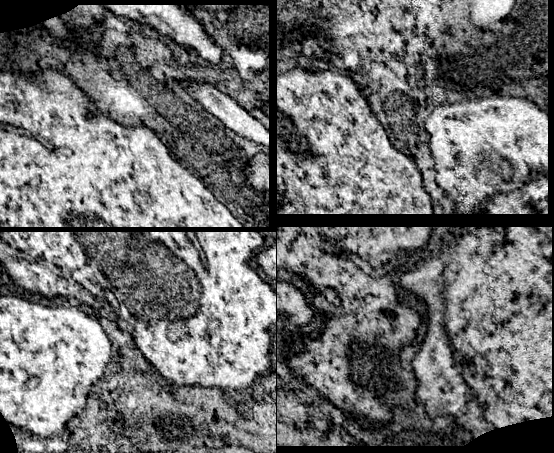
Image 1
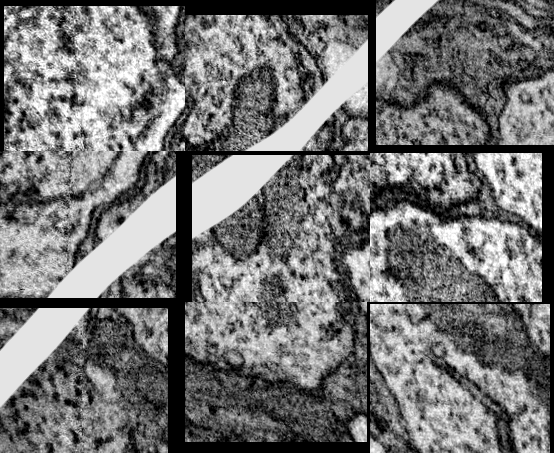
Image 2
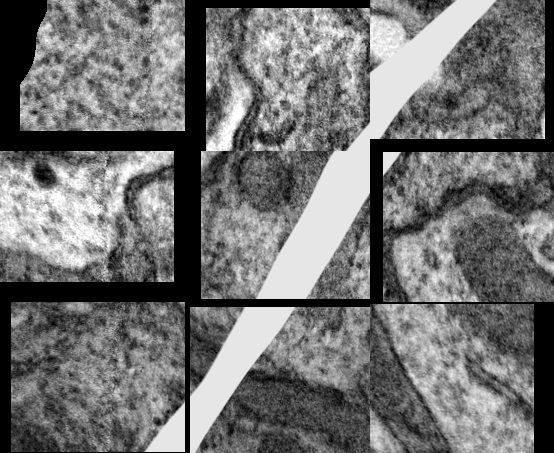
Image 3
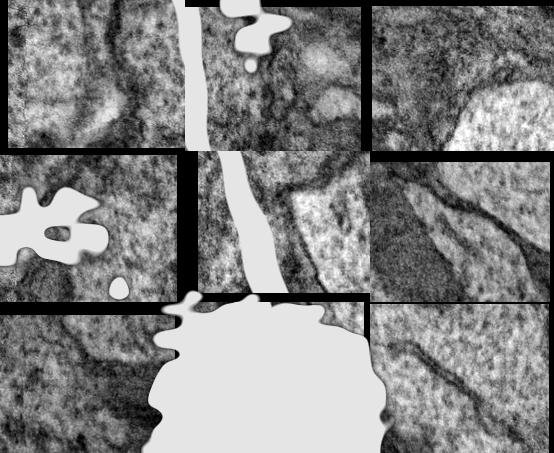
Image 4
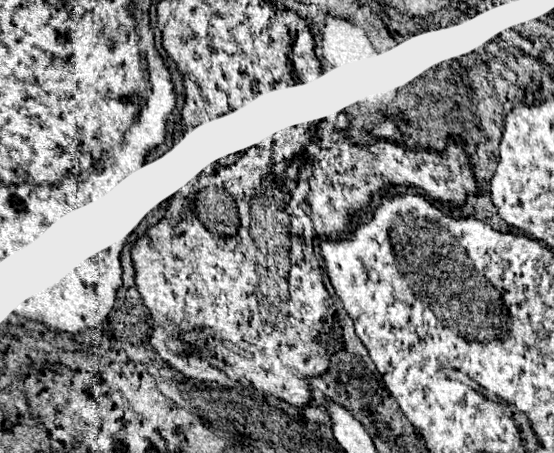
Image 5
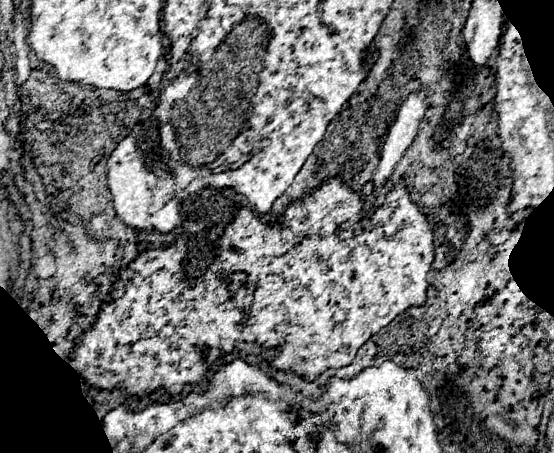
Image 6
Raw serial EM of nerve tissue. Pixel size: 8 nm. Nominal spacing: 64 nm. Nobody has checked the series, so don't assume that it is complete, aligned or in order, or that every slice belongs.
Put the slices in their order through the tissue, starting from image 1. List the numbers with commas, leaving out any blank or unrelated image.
1, 6, 4, 5, 3, 2

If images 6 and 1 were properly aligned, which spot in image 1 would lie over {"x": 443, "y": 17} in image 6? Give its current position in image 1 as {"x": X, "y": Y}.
{"x": 91, "y": 28}

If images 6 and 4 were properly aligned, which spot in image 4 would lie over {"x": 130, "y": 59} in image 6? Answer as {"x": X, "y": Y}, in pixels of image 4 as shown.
{"x": 459, "y": 169}

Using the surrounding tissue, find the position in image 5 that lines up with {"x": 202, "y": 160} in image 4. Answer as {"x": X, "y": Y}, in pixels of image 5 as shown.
{"x": 248, "y": 196}

